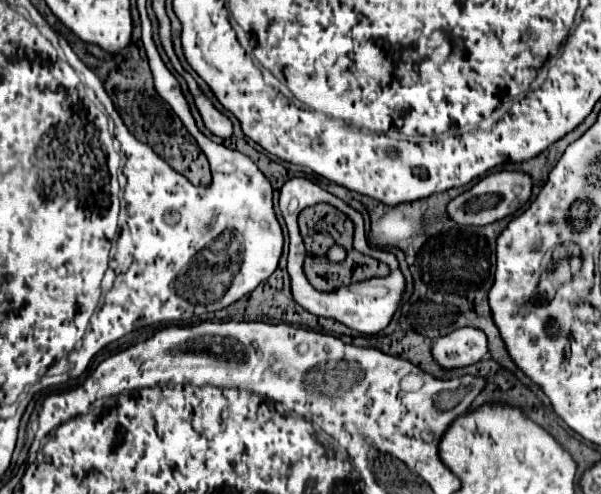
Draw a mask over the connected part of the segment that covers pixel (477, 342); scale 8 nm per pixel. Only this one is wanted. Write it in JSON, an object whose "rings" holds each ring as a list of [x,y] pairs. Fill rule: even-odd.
{"rings":[[[465,326],[437,338],[433,344],[433,356],[443,368],[461,368],[487,356],[487,346],[489,340],[481,330]]]}

